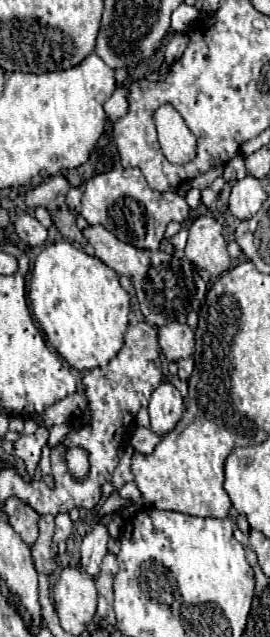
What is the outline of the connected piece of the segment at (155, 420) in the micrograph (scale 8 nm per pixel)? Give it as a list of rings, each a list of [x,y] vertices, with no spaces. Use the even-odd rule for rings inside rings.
[[[162,382],[150,396],[148,414],[150,414],[150,430],[158,436],[168,434],[170,430],[174,430],[174,426],[184,414],[182,394],[170,382]]]

